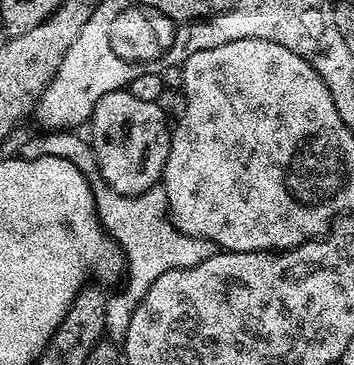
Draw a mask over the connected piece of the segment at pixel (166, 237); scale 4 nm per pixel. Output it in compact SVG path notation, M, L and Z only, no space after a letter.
M72 129L53 130L45 134L47 135L27 139L19 150L20 157L55 156L59 160L75 164L75 168L79 168L82 174L88 176L89 187L93 190L93 199L97 205L97 219L101 222L105 233L113 239L116 249L120 253L121 250L125 253L125 274L129 277L125 282L125 290L119 291L118 294L110 293L105 303L107 308L105 332L108 341L113 344L124 343L127 324L131 324L131 316L139 300L143 300L147 288L151 288L151 284L159 280L163 272L203 264L203 260L218 254L219 248L211 240L203 240L199 236L187 236L173 227L164 185L153 186L142 194L115 192L101 179L97 169L97 157L93 154L92 145L84 137L81 139L73 136Z

